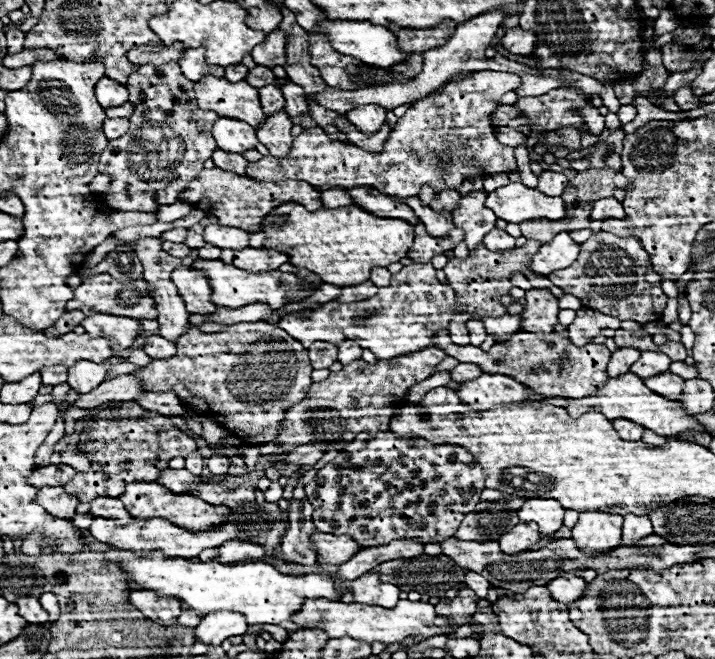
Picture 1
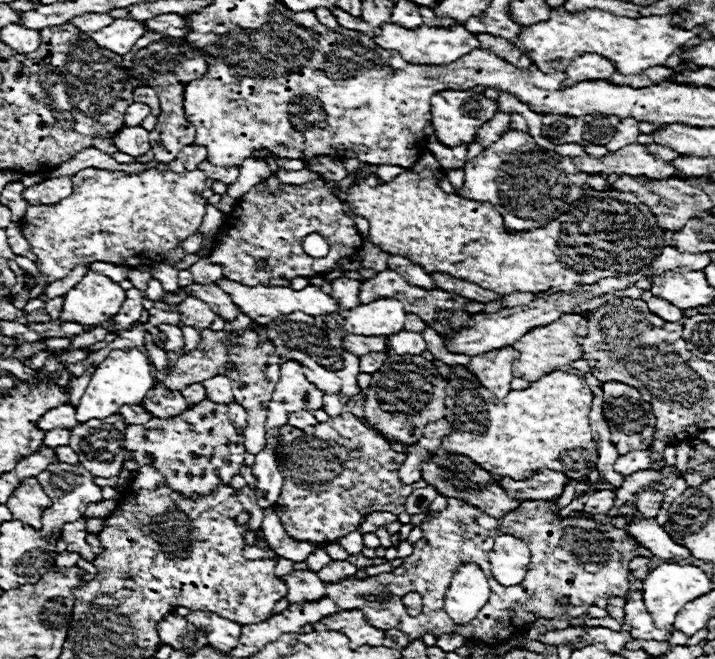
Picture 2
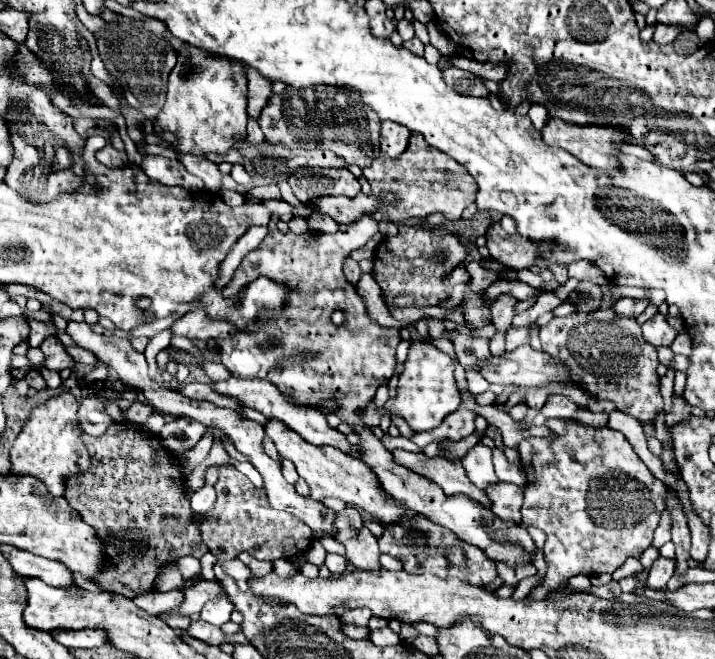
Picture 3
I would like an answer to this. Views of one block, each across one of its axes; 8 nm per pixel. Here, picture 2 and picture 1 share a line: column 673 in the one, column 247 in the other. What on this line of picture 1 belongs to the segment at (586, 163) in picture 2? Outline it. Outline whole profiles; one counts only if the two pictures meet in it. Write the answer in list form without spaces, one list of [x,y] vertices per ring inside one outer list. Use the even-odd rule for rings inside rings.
[[[482,70],[410,106],[408,112],[398,118],[382,152],[366,152],[354,144],[332,140],[324,130],[314,128],[296,136],[284,158],[262,156],[258,162],[252,162],[246,168],[246,176],[260,182],[278,182],[284,178],[304,180],[316,188],[372,186],[384,194],[408,198],[416,196],[422,186],[442,192],[460,188],[474,176],[510,172],[516,170],[514,148],[498,142],[492,112],[500,106],[500,98],[518,86],[520,76],[516,74]]]

